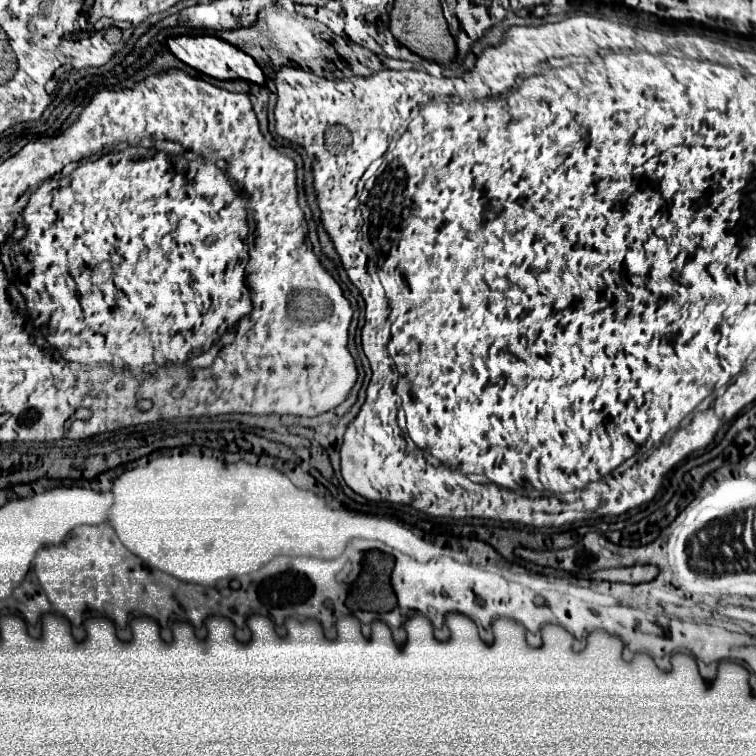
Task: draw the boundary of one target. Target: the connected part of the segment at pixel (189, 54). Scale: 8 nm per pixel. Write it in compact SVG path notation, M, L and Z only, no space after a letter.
M179 36L179 38L171 38L169 40L169 50L187 66L191 66L193 70L217 78L217 80L247 80L253 84L263 86L265 84L265 74L259 68L259 64L247 56L245 52L241 52L239 48L227 44L221 38L215 36Z

